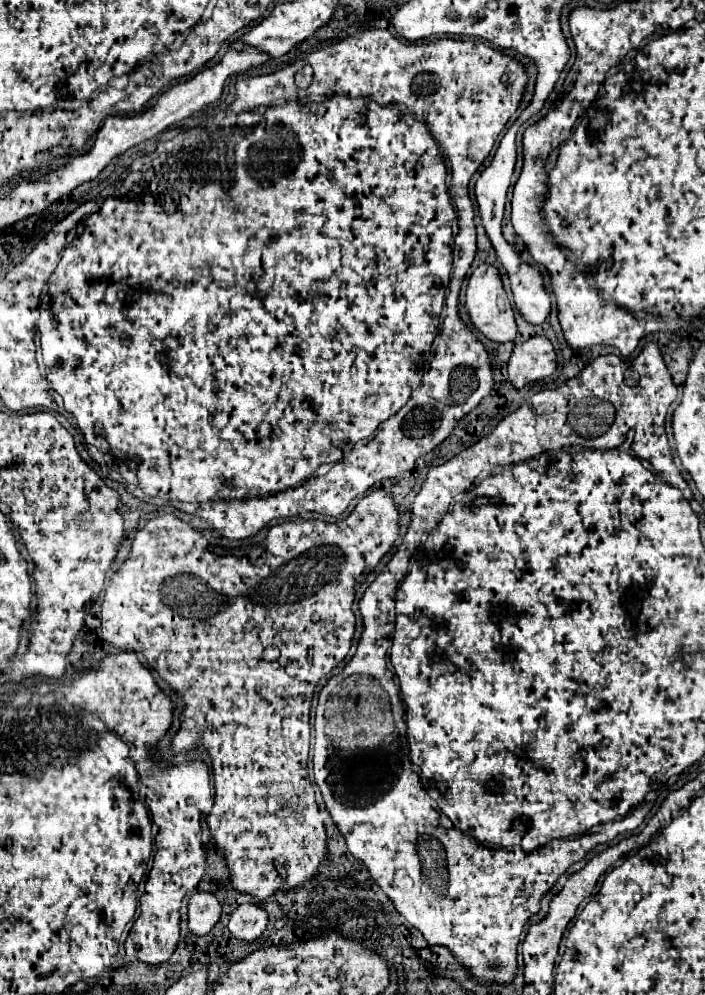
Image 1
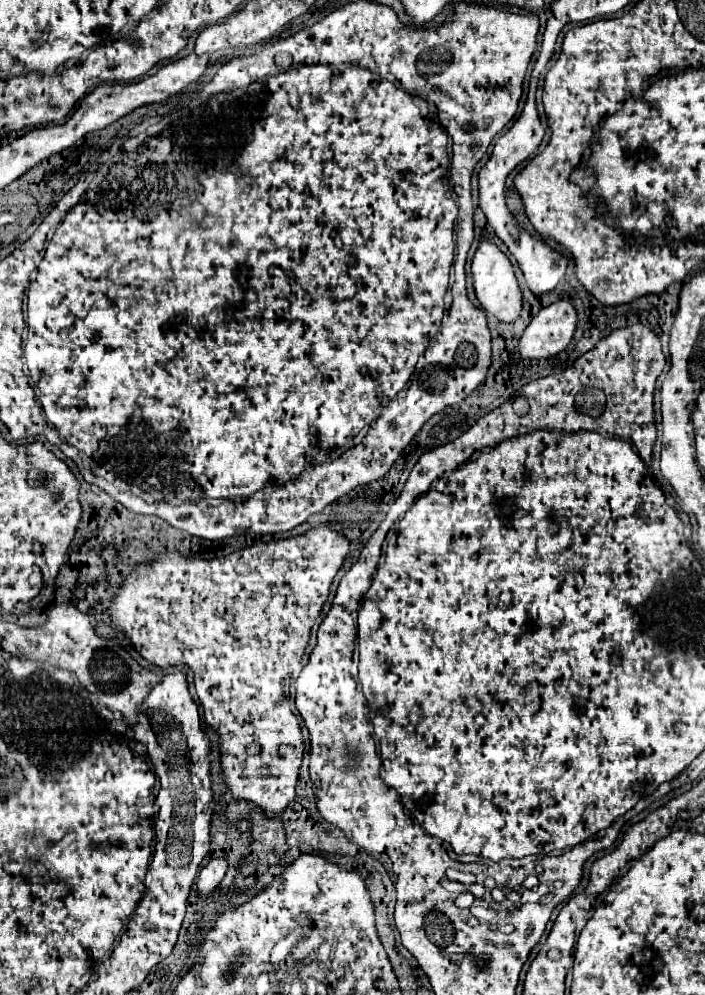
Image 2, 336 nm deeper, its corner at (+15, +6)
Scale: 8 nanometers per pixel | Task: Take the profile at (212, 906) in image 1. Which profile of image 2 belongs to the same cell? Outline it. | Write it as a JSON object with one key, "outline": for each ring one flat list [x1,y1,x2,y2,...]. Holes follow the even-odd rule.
{"outline":[[217,857,211,859,199,873,197,877,197,887,199,887,199,895,209,895,213,893,213,889,221,883,221,879,225,877,227,871,227,859,225,857]]}

